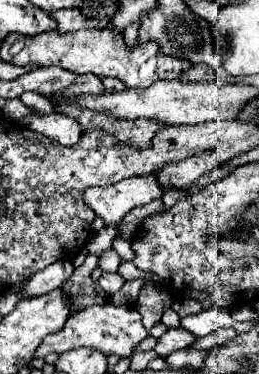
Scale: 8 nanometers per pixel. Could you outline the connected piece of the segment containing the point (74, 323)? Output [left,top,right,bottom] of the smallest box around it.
[35,300,148,357]

